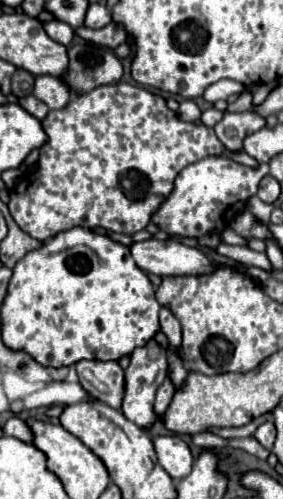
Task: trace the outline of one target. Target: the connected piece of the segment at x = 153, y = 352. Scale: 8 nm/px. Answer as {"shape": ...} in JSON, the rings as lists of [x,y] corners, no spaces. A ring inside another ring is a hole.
{"shape":[[[155,338],[149,340],[149,344],[135,348],[131,352],[131,362],[125,370],[125,396],[123,396],[123,404],[121,404],[121,412],[135,422],[137,426],[151,426],[157,416],[153,412],[153,402],[155,402],[155,392],[157,388],[163,384],[167,376],[167,352],[165,348],[161,348]]]}

